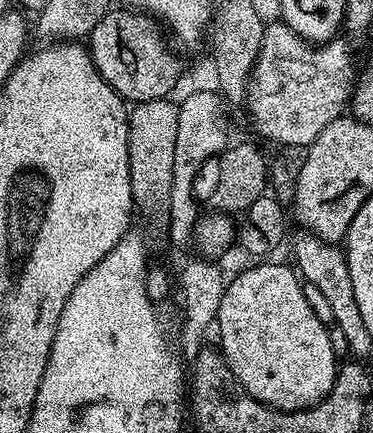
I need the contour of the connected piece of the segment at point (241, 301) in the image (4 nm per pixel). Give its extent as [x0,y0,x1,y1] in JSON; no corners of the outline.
[215,263,338,411]

